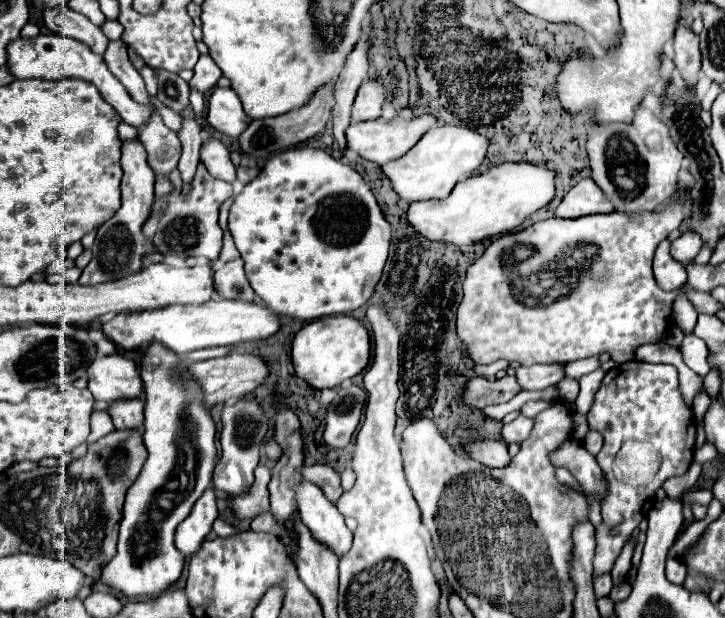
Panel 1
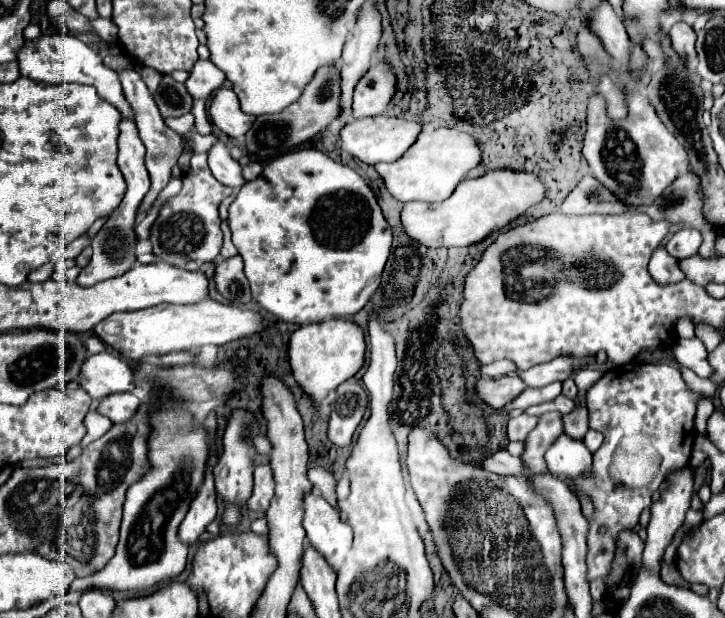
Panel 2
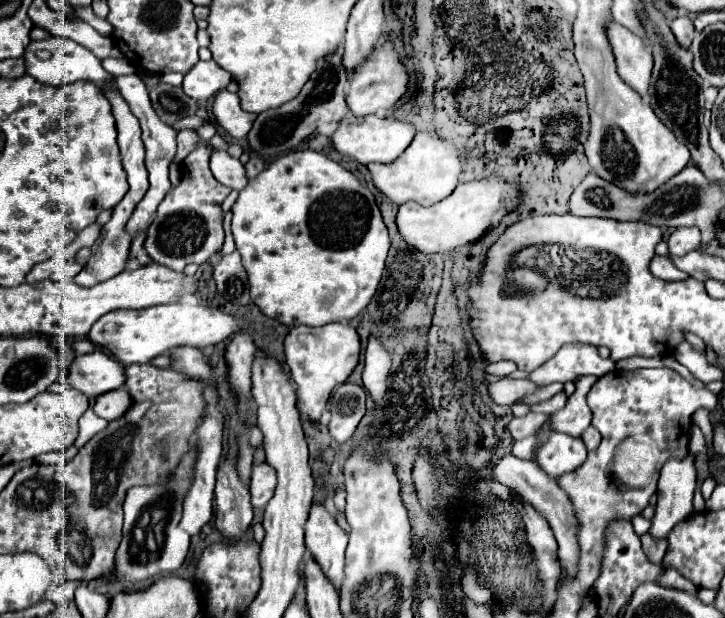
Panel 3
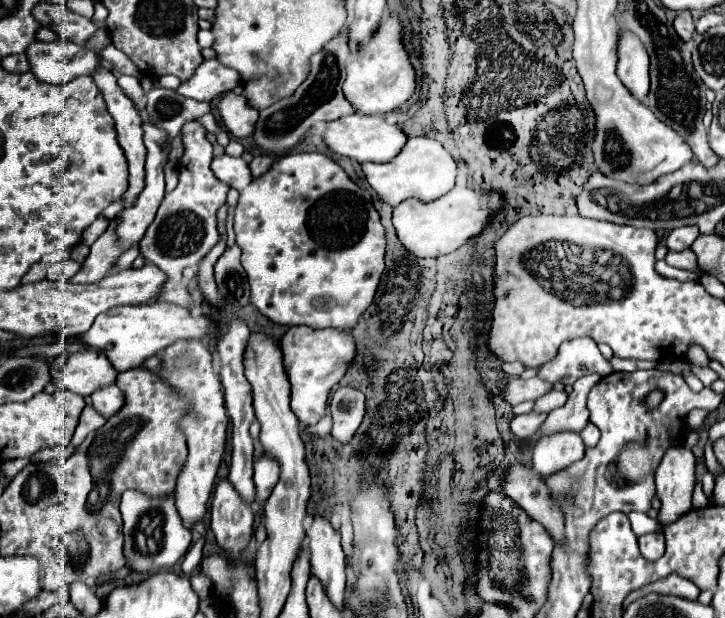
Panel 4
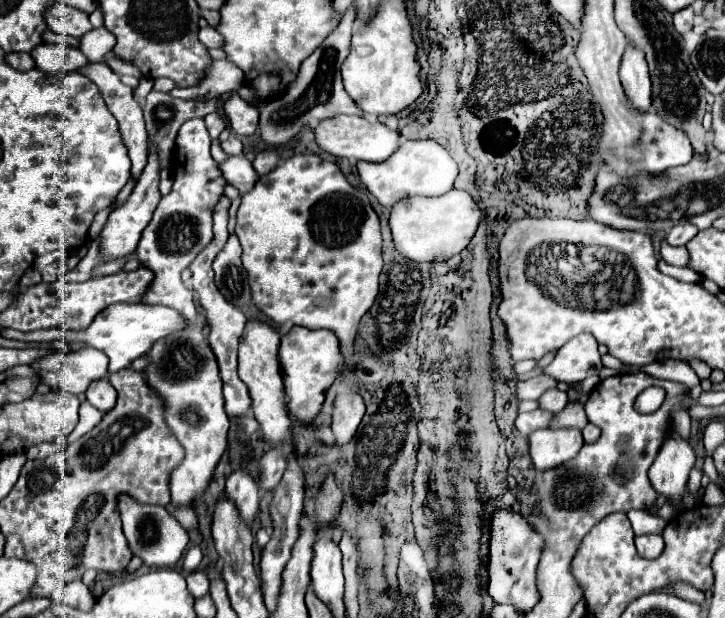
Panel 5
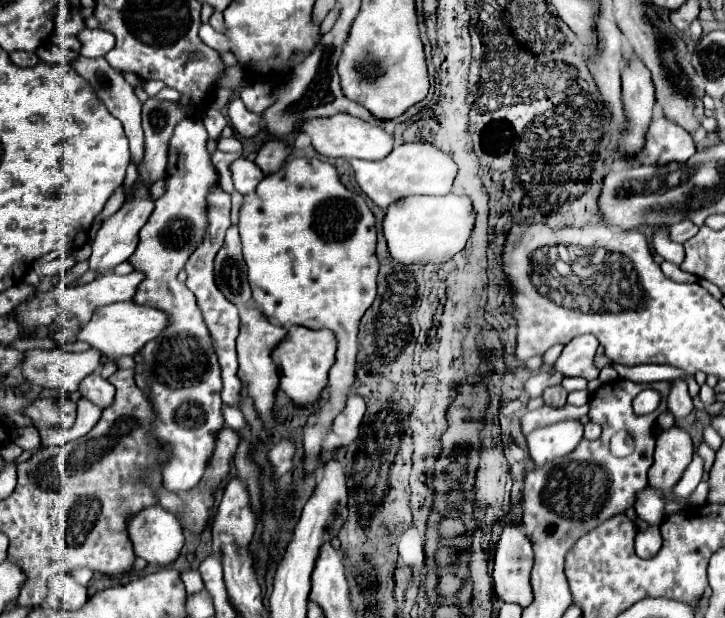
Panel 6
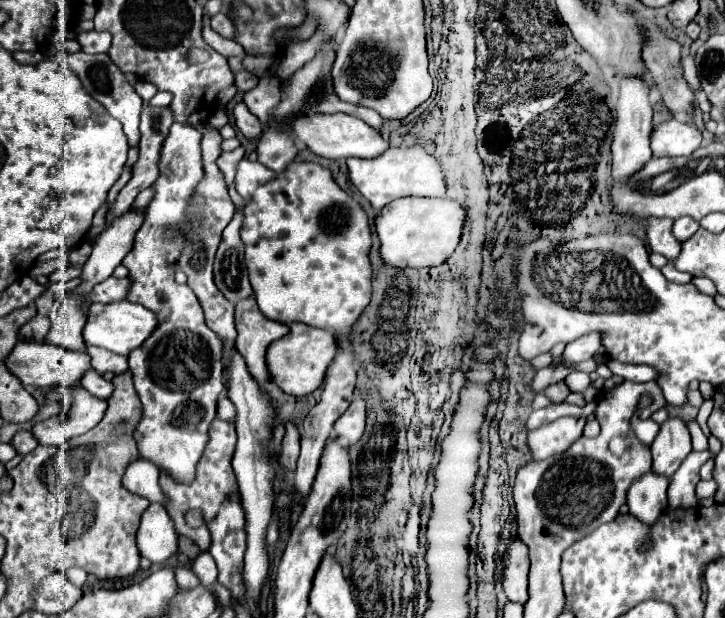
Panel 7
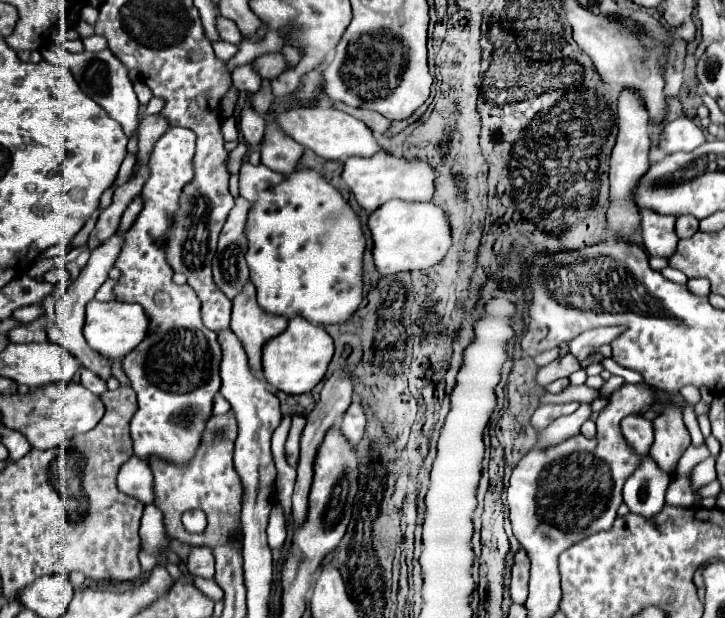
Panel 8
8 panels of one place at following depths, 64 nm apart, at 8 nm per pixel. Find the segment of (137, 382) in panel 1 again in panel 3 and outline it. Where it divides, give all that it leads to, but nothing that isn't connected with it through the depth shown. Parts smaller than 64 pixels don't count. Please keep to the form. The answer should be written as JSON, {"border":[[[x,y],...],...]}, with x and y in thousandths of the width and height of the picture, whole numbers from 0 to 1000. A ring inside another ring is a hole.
{"border":[[[146,566],[108,576],[94,602],[94,618],[99,628],[116,634],[121,644],[135,644],[143,634],[168,628],[171,615],[171,592]]]}

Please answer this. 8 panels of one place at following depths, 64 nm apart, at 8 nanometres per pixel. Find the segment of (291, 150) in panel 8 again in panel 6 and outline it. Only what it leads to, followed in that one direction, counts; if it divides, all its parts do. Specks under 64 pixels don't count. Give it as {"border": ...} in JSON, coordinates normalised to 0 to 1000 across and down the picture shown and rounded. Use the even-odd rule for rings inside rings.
{"border":[[[372,227],[359,239],[350,262],[356,265],[359,275],[364,275],[364,282],[375,282],[389,269],[394,252],[397,252],[394,233],[389,227]]]}

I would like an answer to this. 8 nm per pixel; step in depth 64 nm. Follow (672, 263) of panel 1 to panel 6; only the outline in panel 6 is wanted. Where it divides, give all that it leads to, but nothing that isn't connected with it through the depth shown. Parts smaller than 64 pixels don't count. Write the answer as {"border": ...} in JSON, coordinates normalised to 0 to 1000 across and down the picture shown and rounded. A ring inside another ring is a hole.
{"border":[[[913,424],[910,434],[913,434],[913,440],[916,440],[921,450],[927,450],[930,456],[960,456],[960,453],[963,453],[963,447],[954,447],[952,440],[943,440],[938,430],[924,427],[924,424]]]}

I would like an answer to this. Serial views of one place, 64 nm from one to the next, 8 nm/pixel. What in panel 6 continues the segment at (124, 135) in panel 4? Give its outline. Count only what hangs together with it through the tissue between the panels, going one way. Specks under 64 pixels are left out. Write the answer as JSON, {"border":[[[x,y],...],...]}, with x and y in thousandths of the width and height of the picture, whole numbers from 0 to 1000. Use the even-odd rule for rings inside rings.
{"border":[[[110,91],[108,97],[102,97],[99,110],[130,139],[135,159],[146,168],[149,181],[168,197],[171,214],[174,214],[174,223],[179,227],[179,252],[182,252],[182,262],[190,269],[193,259],[196,259],[196,252],[199,252],[199,210],[196,210],[196,188],[193,188],[196,168],[188,159],[185,142],[171,129],[171,123],[160,110],[154,110],[146,100],[146,94],[116,94],[116,91]]]}

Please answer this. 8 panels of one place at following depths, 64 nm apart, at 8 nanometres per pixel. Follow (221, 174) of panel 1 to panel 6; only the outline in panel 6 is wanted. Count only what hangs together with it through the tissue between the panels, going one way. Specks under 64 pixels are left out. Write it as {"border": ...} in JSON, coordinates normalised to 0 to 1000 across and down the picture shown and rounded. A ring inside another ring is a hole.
{"border":[[[328,256],[317,265],[317,278],[320,278],[320,291],[323,291],[323,304],[331,314],[348,311],[353,304],[353,298],[364,288],[364,278],[345,259],[339,256]]]}

